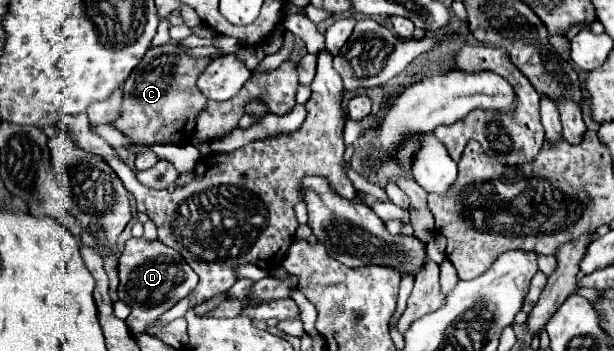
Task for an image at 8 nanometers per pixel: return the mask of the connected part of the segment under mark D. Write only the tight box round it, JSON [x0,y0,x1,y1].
[118,239,196,335]

